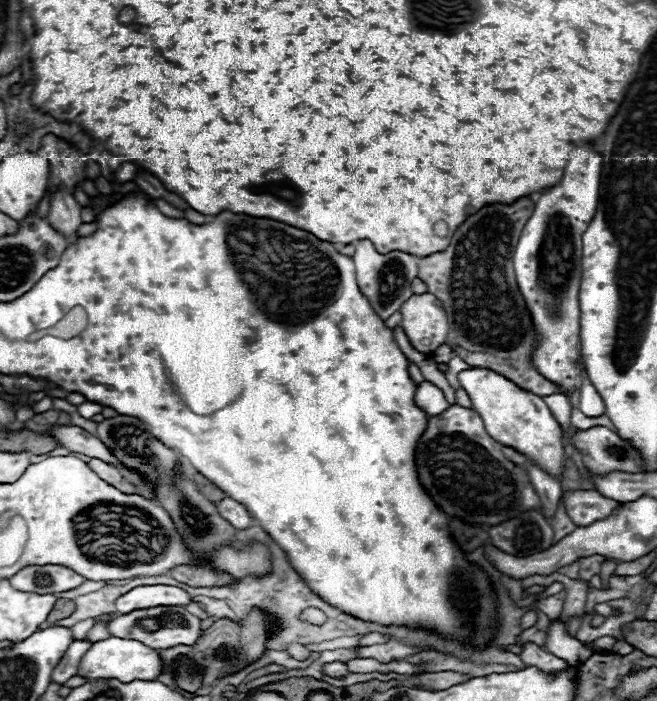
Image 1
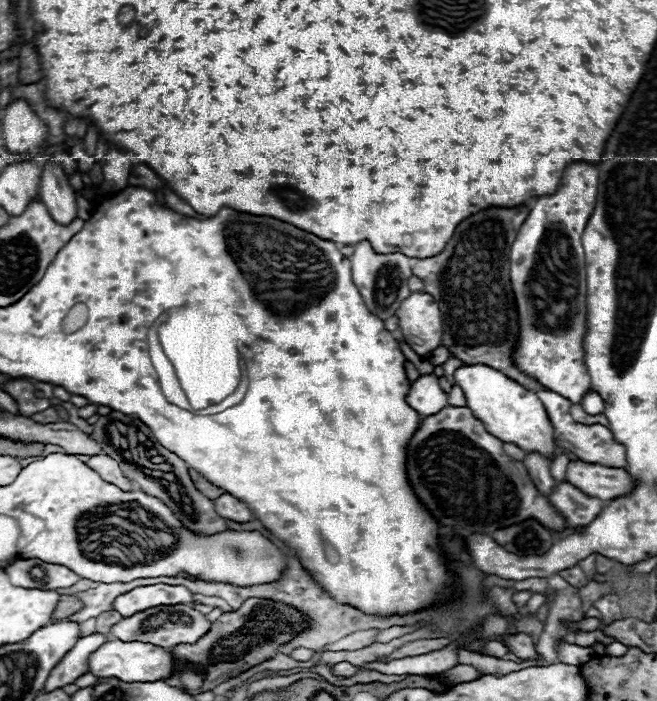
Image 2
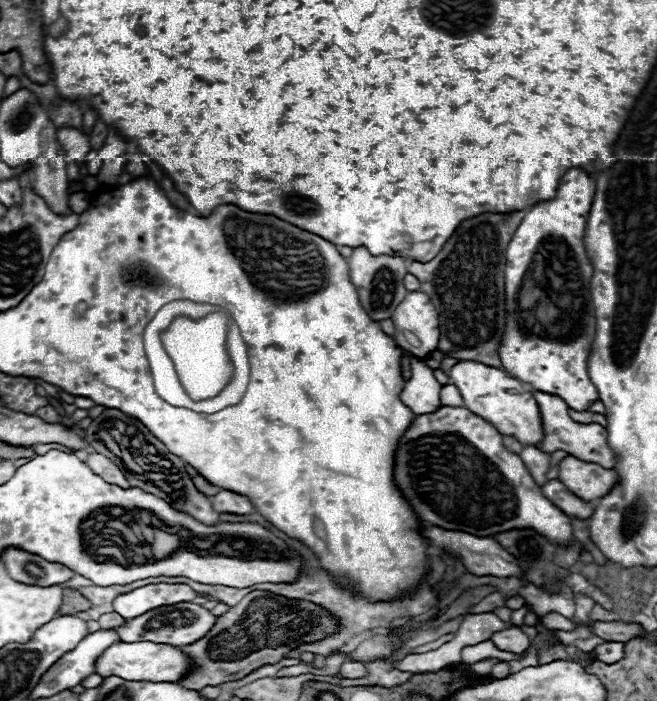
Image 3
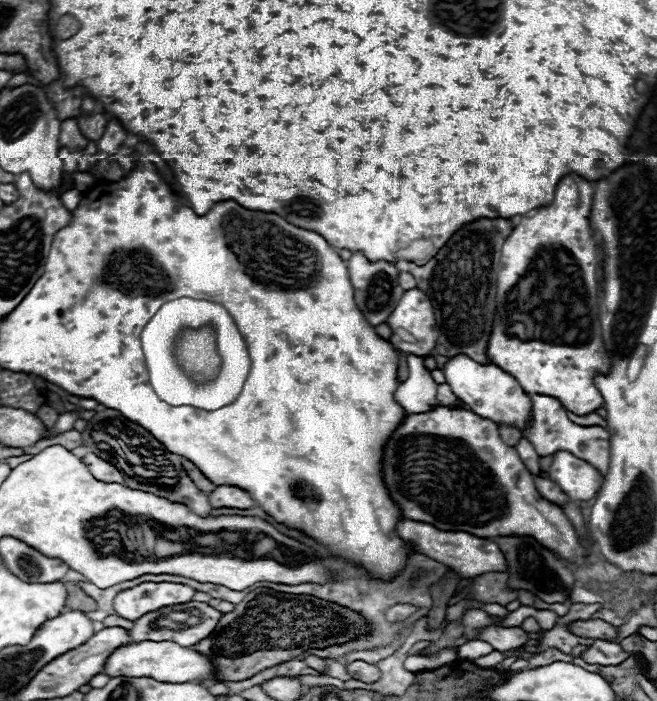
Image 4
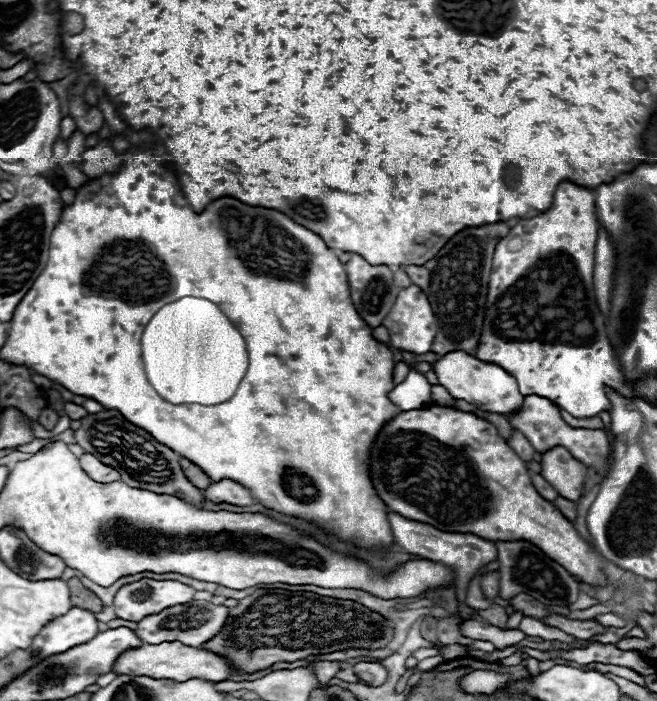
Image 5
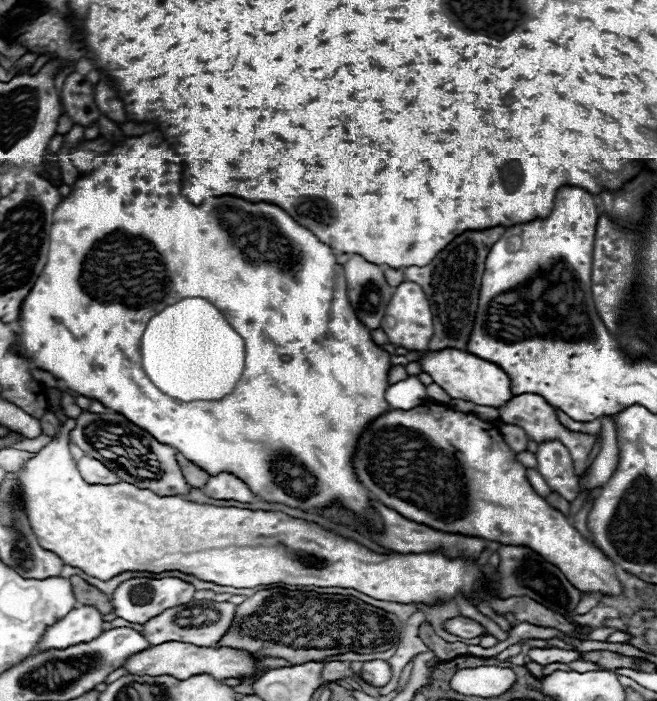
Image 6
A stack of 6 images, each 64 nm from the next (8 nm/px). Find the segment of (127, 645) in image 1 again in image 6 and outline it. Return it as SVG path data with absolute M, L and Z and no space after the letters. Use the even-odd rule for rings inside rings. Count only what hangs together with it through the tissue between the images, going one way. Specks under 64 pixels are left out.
M164 642L158 646L150 646L138 654L132 654L124 666L130 674L136 676L174 676L178 680L186 680L190 676L198 674L210 674L216 680L226 680L226 678L240 678L246 674L252 674L258 666L254 658L248 652L240 650L228 650L228 648L202 648L202 646L188 646L186 642Z

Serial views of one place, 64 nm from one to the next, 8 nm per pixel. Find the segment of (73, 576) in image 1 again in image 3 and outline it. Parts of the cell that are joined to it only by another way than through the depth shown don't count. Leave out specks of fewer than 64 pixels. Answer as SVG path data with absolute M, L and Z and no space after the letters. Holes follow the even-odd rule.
M14 546L2 552L2 562L12 580L30 584L30 586L66 584L74 576L74 572L68 570L66 566L44 562L44 558L36 554L24 554L22 550L16 550Z

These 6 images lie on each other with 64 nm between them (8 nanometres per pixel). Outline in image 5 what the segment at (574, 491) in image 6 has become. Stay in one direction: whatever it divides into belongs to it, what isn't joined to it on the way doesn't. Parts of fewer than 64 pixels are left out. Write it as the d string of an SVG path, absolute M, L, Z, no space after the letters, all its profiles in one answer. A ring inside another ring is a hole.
M556 446L542 456L542 476L556 486L566 500L578 500L584 490L588 466L576 460L566 448Z

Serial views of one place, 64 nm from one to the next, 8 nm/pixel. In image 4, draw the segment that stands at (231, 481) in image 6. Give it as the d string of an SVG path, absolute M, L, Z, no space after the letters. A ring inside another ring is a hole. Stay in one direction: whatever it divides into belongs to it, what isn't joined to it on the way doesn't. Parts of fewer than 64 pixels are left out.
M218 486L212 494L208 494L212 508L240 508L248 510L254 506L254 500L248 492L236 486Z

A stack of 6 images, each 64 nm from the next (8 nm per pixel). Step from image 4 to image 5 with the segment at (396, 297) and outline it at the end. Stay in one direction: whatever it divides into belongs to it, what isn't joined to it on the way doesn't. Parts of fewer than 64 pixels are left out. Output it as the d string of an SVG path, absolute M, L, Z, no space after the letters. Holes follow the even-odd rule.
M354 254L346 262L348 284L352 290L352 302L358 314L370 328L382 324L394 306L400 288L394 284L394 274L388 266L368 264L360 254Z

